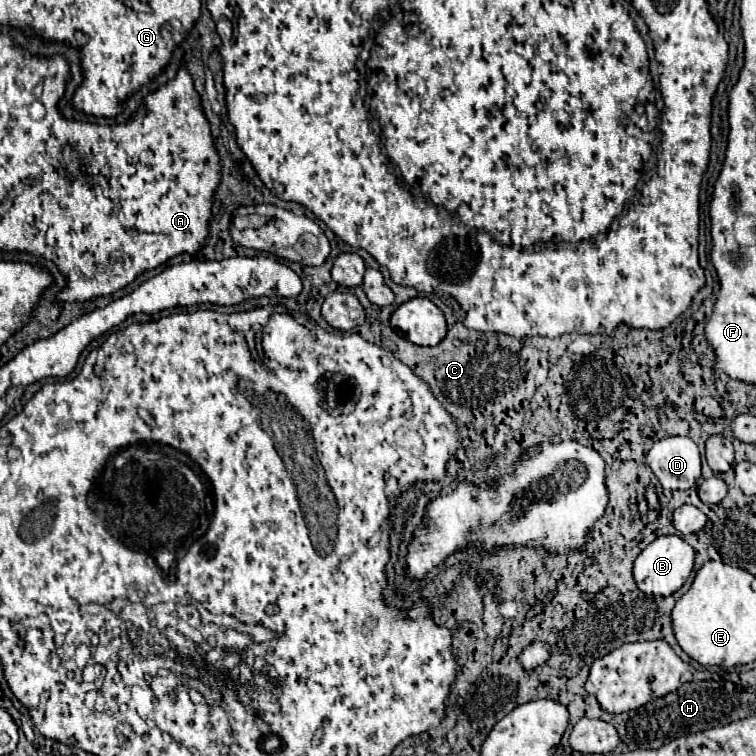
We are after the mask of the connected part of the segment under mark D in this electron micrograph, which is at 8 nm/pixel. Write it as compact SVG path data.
M688 436L658 440L650 448L646 462L664 488L688 490L700 478L700 452Z

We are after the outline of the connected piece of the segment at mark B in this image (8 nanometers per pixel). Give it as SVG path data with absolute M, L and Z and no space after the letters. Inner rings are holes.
M660 536L650 542L634 560L636 586L650 596L670 596L682 588L694 566L694 550L680 536Z

